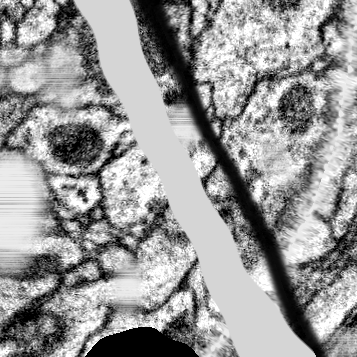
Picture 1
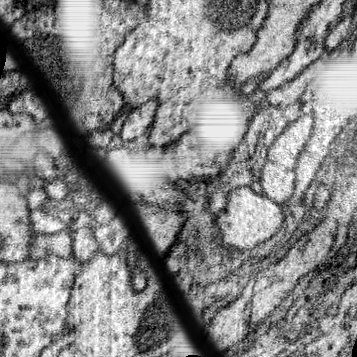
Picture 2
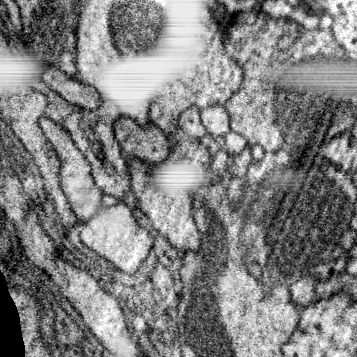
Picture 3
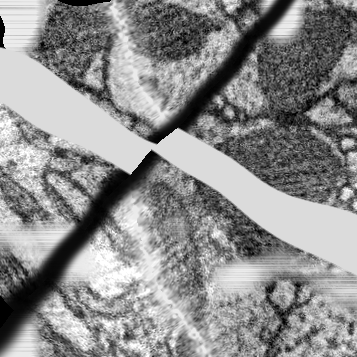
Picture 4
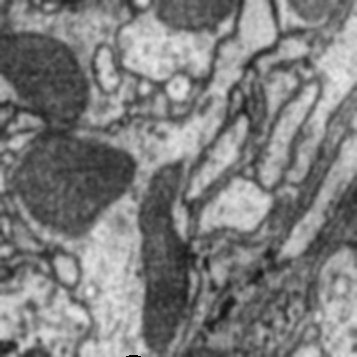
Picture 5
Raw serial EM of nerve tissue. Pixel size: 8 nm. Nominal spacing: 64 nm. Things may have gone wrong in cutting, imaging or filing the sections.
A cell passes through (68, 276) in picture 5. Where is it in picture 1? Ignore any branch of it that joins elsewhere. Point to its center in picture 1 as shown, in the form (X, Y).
(115, 259)

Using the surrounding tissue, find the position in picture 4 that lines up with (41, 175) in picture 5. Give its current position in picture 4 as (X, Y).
(315, 159)

